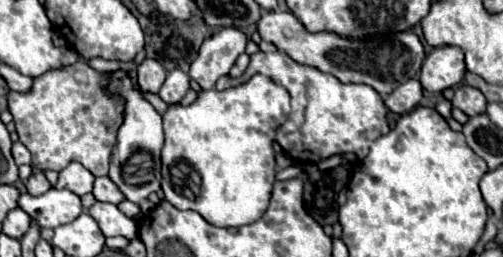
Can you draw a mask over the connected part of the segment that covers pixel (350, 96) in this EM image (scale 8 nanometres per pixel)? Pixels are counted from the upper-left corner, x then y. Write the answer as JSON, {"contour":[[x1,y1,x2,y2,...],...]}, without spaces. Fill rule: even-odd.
{"contour":[[280,50,276,52,258,52,252,56,248,70,242,78,232,80,230,76,222,76,216,82,216,90,226,90,230,86,238,86,248,82,254,74,280,78,282,86,288,88,292,96,292,112,288,122,278,130,278,144,282,150,298,160,298,162,320,162,334,154,354,152,358,158,364,158,370,150,370,144,390,132,386,122,386,106,382,96,370,88,368,84,344,84,332,74,324,74,312,66,298,64,290,60],[294,76,302,76,302,80,294,80]]}

